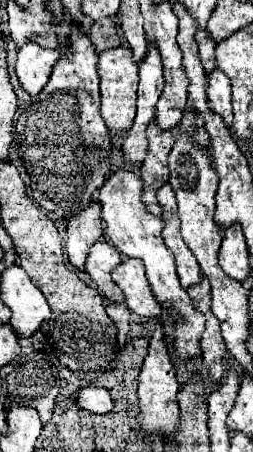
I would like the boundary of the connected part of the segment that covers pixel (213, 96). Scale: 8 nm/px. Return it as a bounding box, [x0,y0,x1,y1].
[207,69,233,125]

